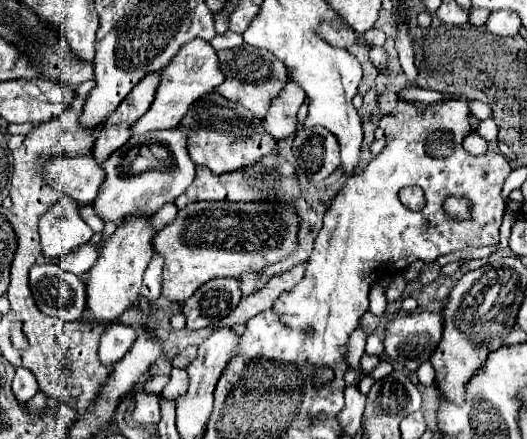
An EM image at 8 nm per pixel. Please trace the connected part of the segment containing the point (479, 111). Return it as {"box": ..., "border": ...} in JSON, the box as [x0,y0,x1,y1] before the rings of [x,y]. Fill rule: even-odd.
{"box":[470,100,492,120],"border":[[[474,100],[474,102],[472,102],[472,106],[470,106],[470,110],[472,110],[472,116],[476,116],[478,120],[492,118],[492,110],[490,110],[490,106],[488,106],[488,104],[484,104],[484,102]]]}

